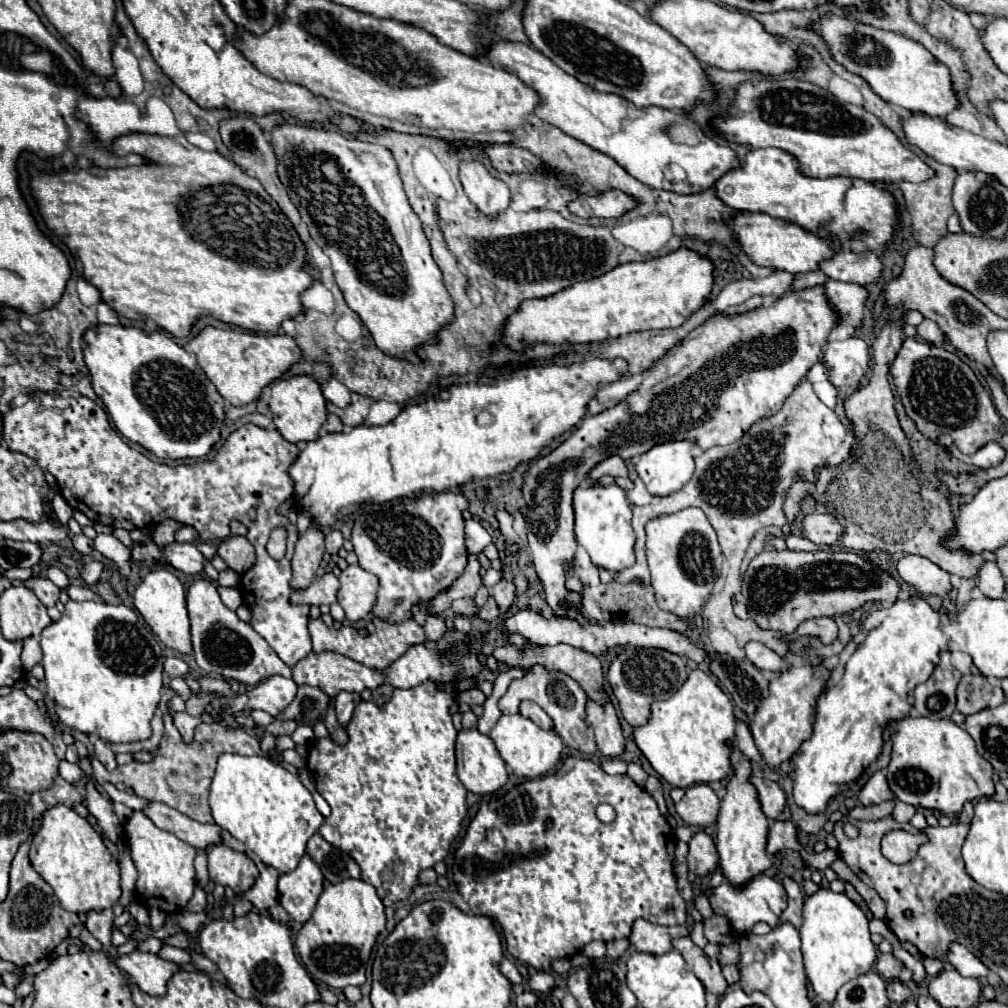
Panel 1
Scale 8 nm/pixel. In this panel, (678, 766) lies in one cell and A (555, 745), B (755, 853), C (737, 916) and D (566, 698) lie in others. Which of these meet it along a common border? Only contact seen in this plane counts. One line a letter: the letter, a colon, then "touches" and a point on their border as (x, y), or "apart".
A: apart
B: touches (730, 761)
C: apart
D: apart

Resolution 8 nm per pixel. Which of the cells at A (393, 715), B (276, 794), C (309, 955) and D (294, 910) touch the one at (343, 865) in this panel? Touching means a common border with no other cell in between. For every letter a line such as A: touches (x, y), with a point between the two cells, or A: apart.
A: touches (343, 851)
B: touches (309, 839)
C: touches (343, 879)
D: touches (317, 865)

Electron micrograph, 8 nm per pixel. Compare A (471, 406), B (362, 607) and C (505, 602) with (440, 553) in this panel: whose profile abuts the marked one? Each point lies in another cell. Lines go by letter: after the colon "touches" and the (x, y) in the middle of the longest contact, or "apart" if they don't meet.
A: touches (418, 495)
B: touches (378, 584)
C: apart

